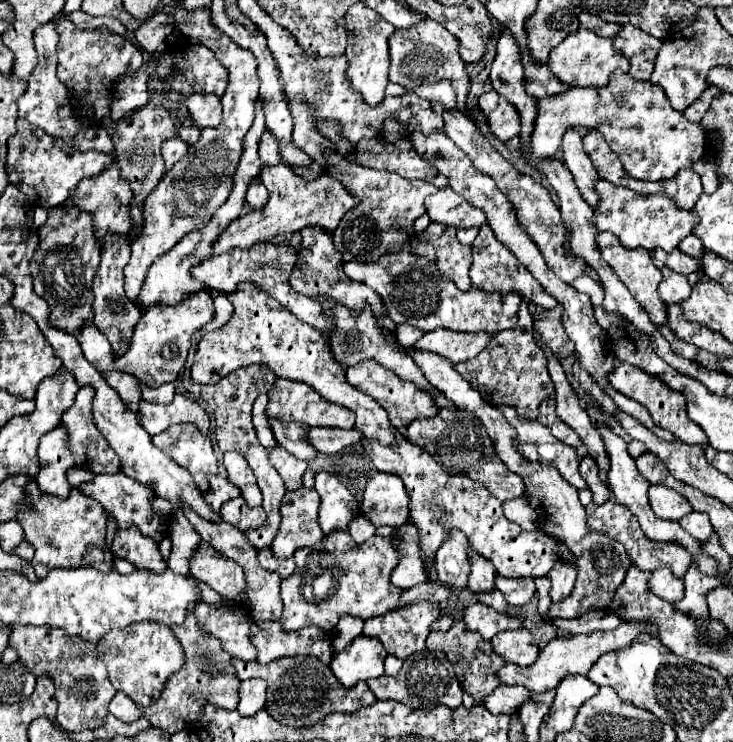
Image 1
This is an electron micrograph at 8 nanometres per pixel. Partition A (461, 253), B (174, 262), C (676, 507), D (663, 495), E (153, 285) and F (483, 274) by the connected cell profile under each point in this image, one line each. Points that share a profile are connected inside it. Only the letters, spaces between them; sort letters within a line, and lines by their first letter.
A
B E
C D
F

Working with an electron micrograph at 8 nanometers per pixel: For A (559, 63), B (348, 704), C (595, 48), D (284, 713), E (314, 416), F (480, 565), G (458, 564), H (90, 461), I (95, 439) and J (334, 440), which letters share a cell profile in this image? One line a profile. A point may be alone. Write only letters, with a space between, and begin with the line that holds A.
A C
B D
E
F
G
H I
J

